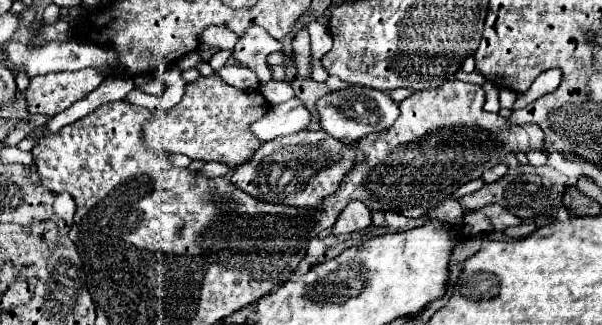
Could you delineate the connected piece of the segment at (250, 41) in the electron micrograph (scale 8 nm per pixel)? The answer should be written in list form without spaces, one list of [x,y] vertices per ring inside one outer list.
[[[251,25],[247,29],[247,35],[239,37],[239,41],[233,49],[233,57],[241,65],[247,65],[249,69],[253,69],[257,73],[260,83],[263,84],[272,79],[268,65],[265,63],[267,55],[275,53],[275,51],[283,51],[283,47],[285,45],[281,41],[273,39],[263,27]]]

